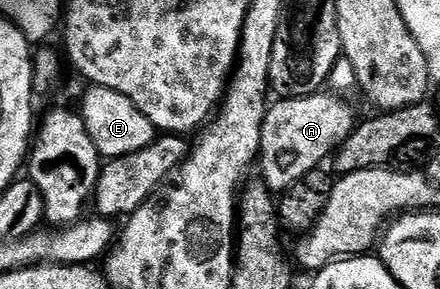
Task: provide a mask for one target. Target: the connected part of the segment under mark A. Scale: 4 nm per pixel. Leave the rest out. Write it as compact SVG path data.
M317 94L301 98L284 98L273 103L264 118L260 139L258 172L273 194L283 194L306 174L317 171L324 159L331 157L357 127L347 99L335 94Z

